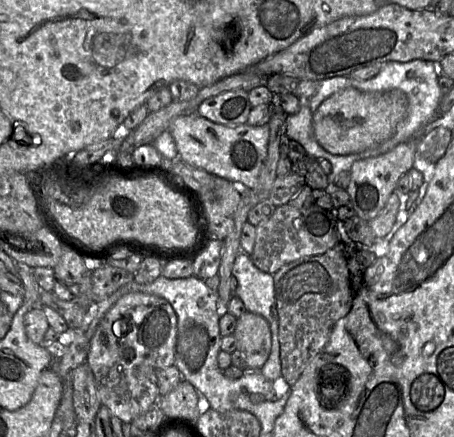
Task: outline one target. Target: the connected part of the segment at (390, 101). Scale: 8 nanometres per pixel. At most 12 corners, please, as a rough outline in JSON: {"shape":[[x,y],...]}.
{"shape":[[345,88],[313,113],[329,153],[389,139],[407,114],[397,89]]}

